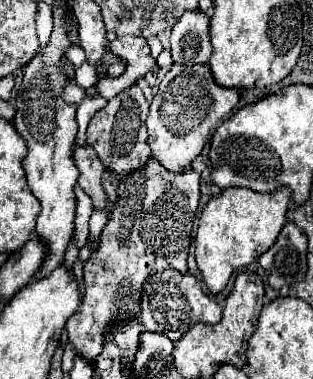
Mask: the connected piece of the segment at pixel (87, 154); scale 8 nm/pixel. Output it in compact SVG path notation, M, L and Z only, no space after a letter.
M78 145L74 149L74 163L80 171L78 185L92 199L96 209L104 209L106 207L106 193L102 187L102 173L106 171L104 163L94 153L94 149L88 145Z

